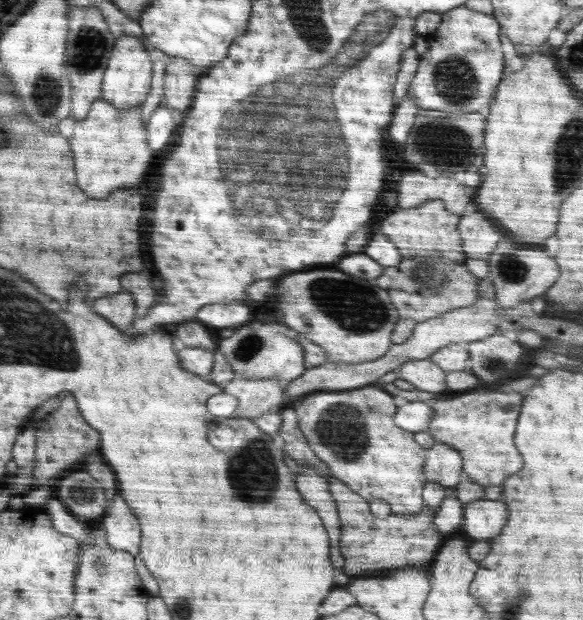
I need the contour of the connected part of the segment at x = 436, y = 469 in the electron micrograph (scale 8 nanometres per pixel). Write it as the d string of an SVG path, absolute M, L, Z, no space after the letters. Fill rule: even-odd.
M437 442L426 449L423 470L426 482L451 488L459 484L462 478L463 458L455 448Z

